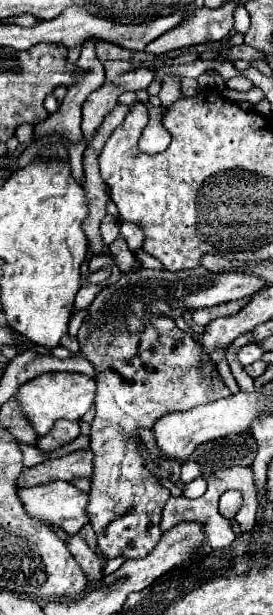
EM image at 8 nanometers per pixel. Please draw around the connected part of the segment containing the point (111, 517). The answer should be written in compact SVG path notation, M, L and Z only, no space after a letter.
M164 315L152 317L142 335L98 331L98 327L82 323L76 339L80 353L96 369L96 417L90 431L94 475L86 511L98 537L98 553L104 559L140 559L156 547L162 535L160 519L170 491L144 469L144 459L134 443L138 427L150 429L166 413L206 405L232 393L198 343Z

